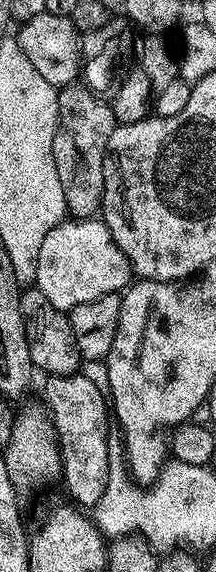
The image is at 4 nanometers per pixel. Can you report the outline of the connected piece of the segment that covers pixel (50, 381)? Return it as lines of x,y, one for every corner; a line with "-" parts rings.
81,374
46,376
44,382
41,399
54,423
58,448
62,452
61,483
66,484
66,492
75,500
71,500
75,505
93,509
108,486
108,440
112,416
108,411
107,393

